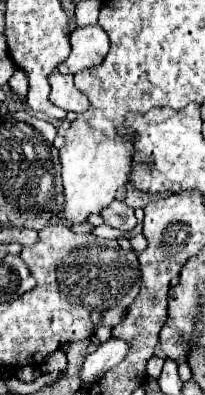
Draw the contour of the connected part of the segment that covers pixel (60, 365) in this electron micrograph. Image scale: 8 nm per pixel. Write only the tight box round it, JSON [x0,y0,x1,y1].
[42,349,66,373]

